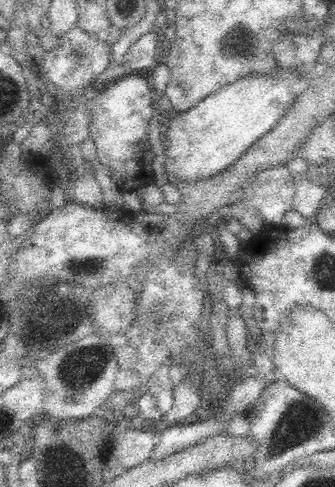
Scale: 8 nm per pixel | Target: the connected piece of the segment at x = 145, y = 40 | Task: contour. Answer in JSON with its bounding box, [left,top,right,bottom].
[125,27,160,72]

